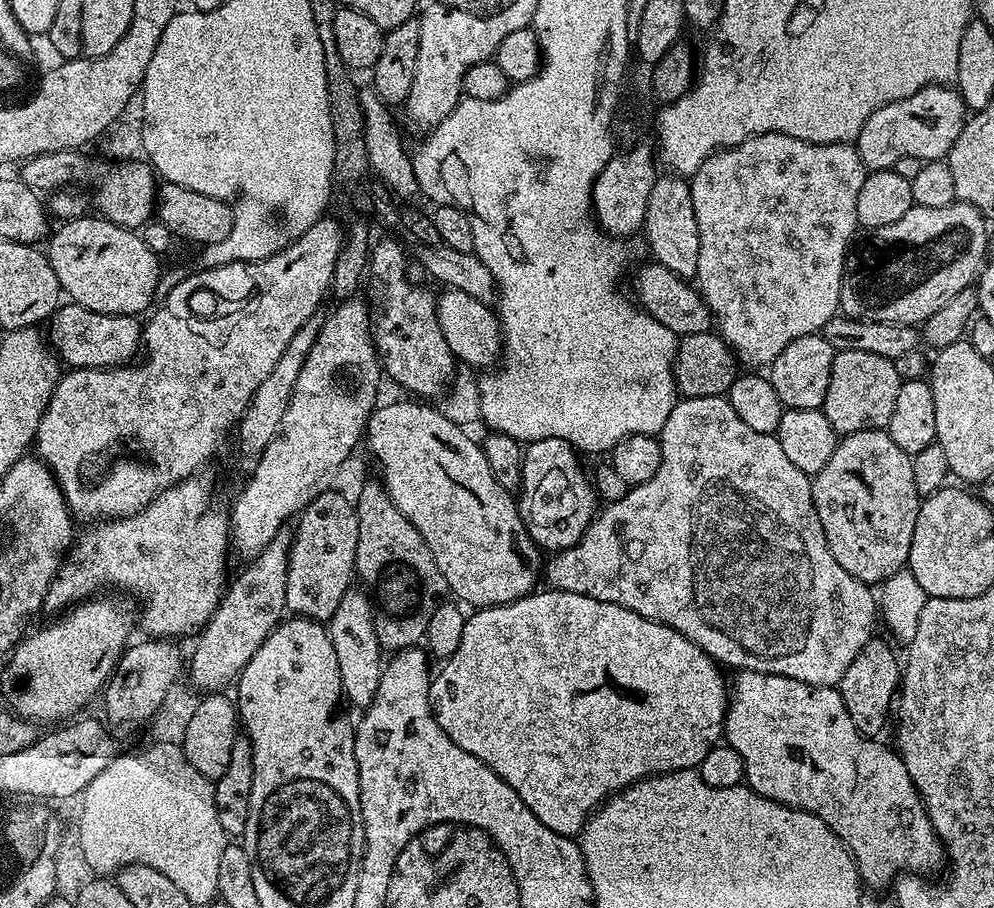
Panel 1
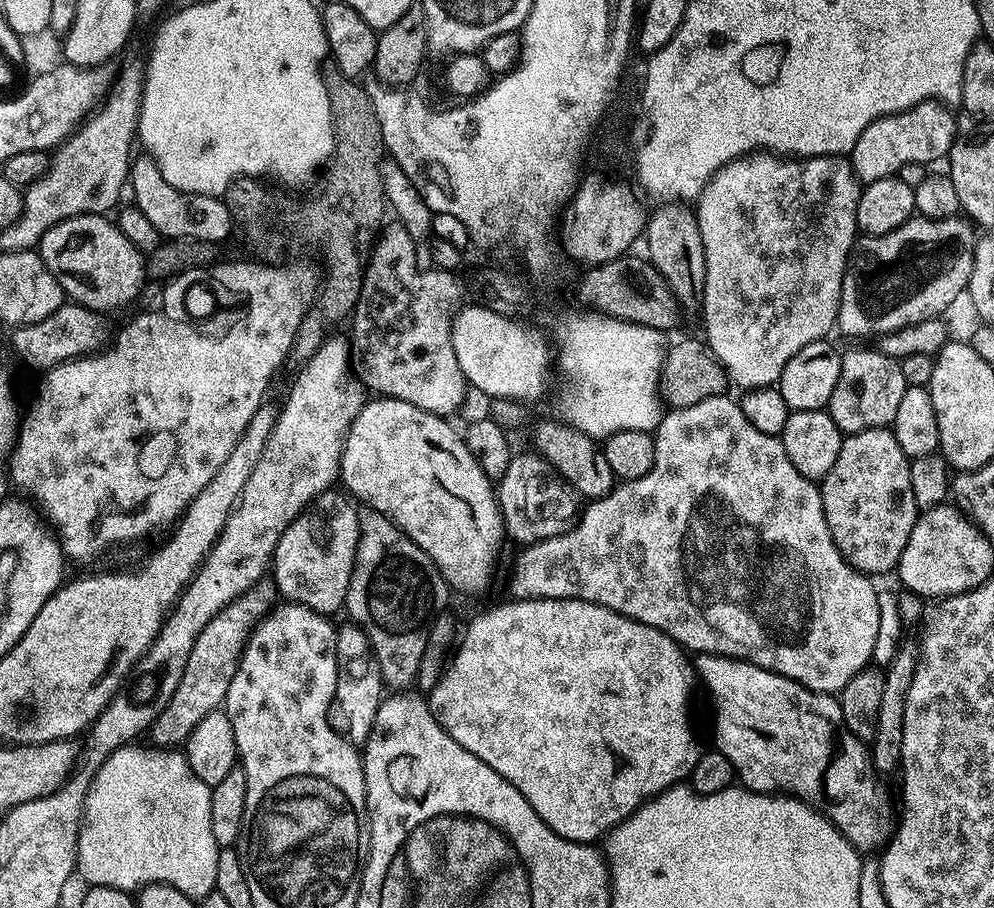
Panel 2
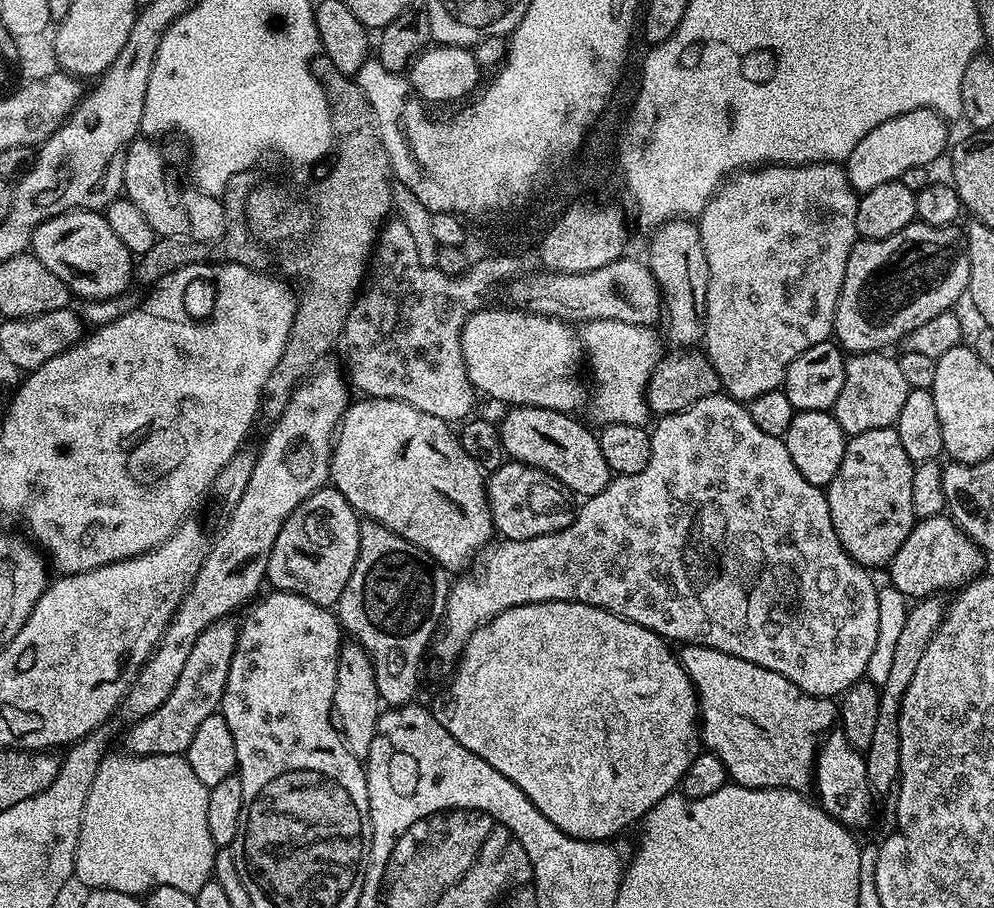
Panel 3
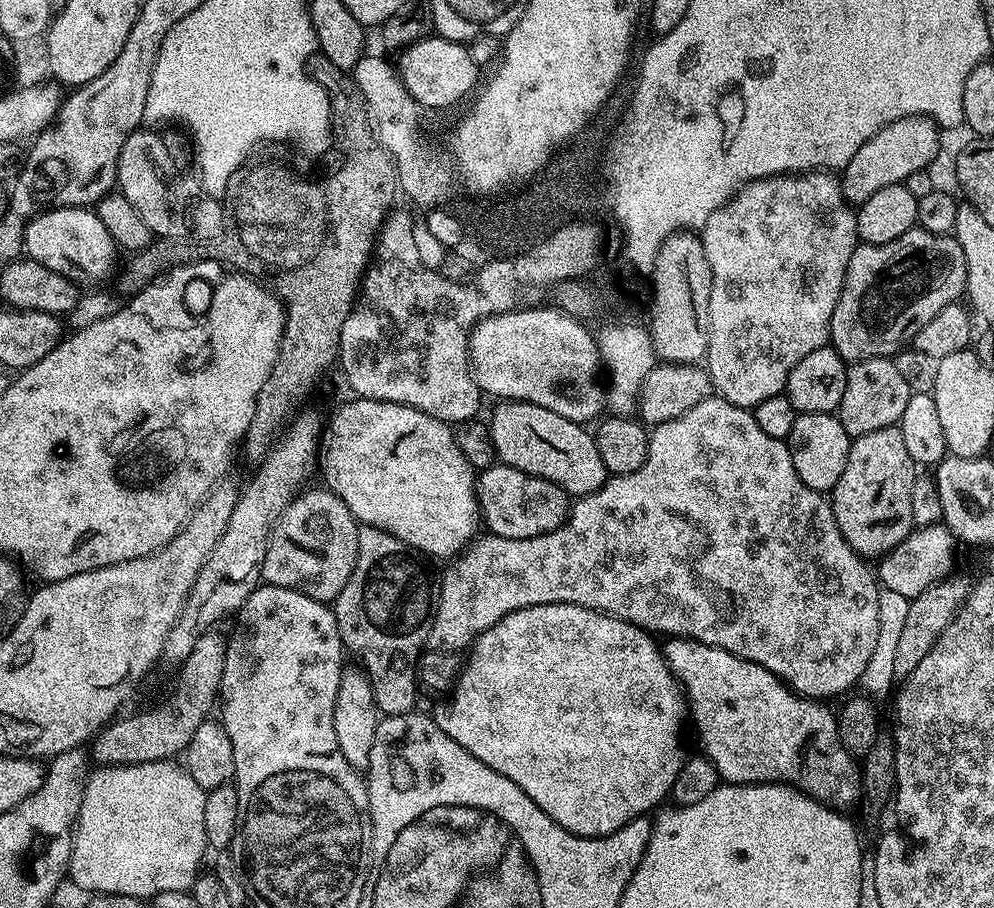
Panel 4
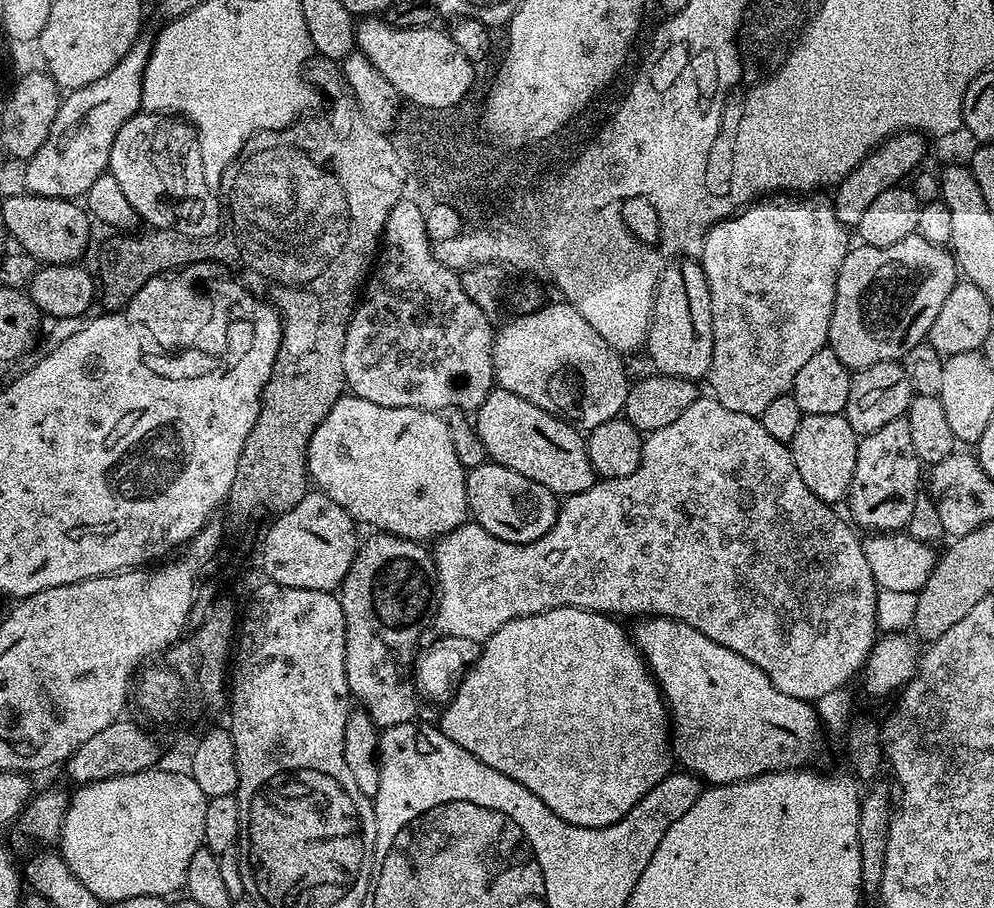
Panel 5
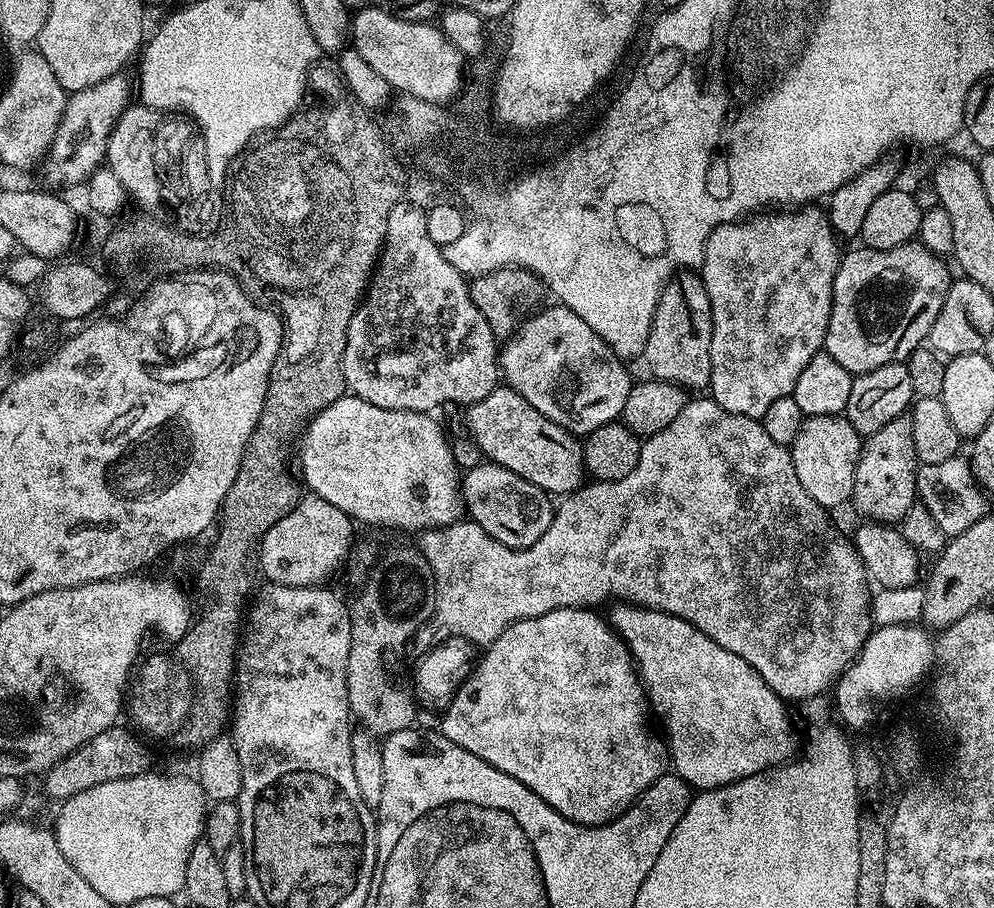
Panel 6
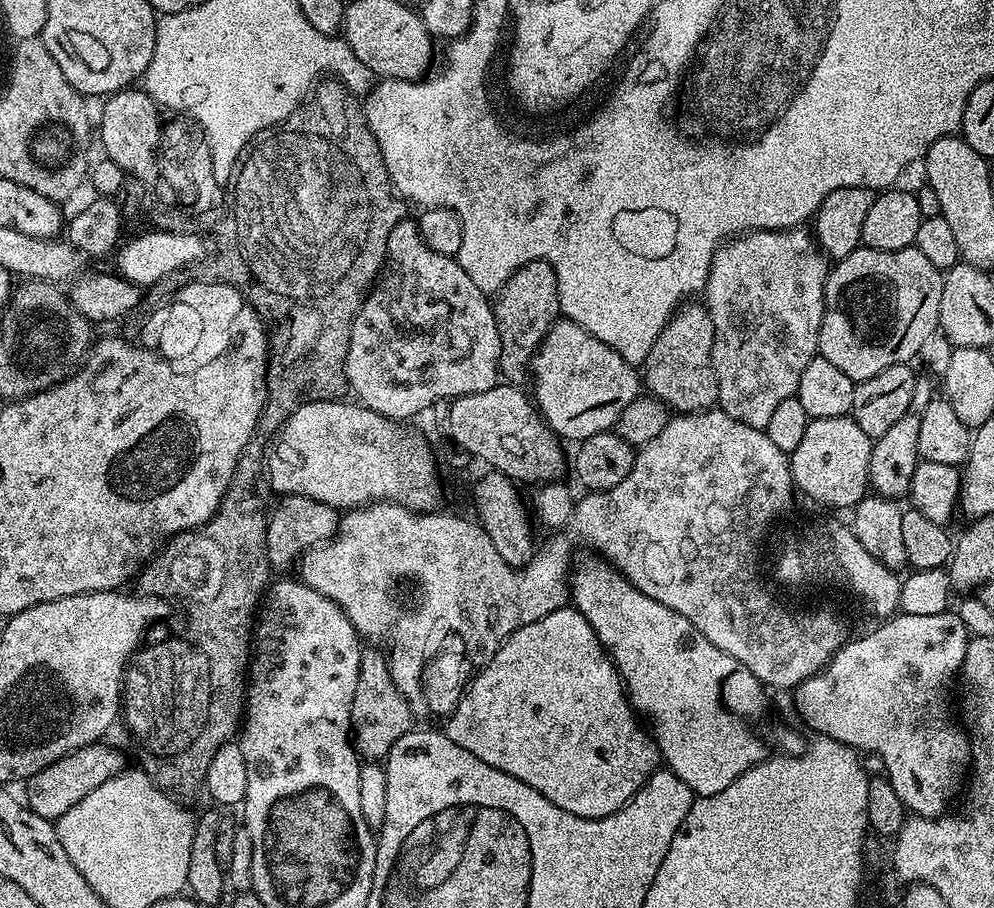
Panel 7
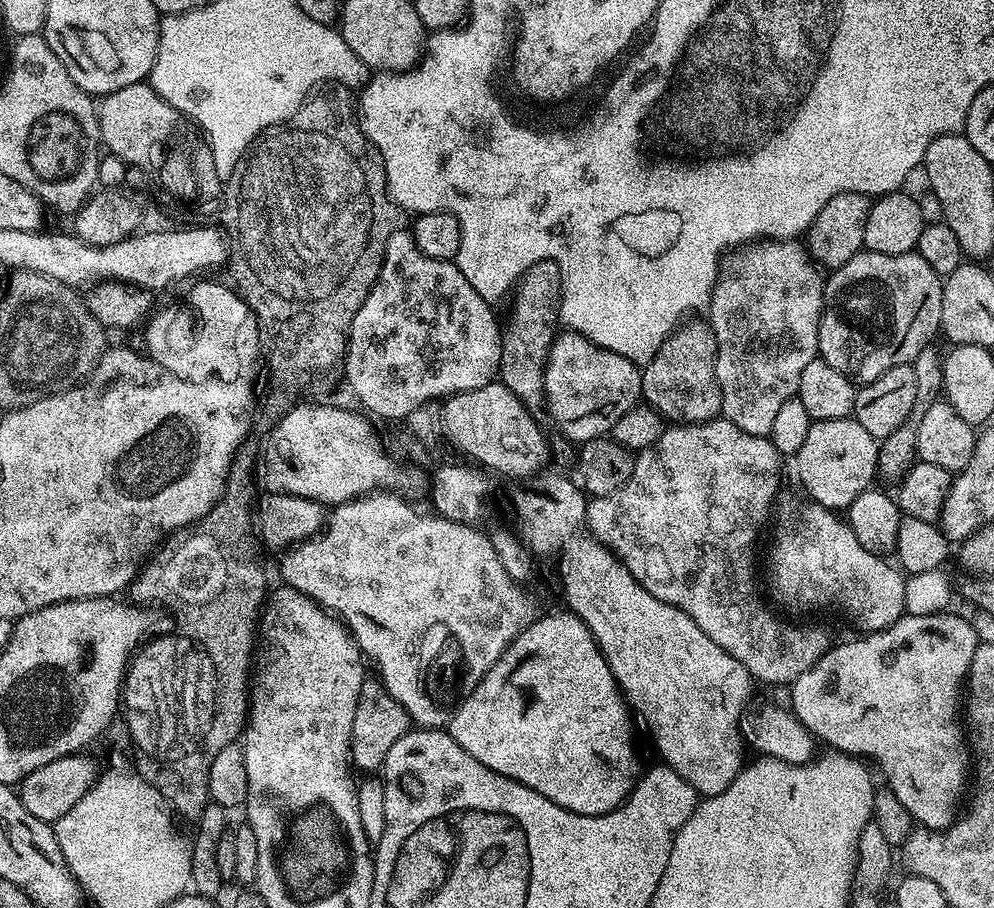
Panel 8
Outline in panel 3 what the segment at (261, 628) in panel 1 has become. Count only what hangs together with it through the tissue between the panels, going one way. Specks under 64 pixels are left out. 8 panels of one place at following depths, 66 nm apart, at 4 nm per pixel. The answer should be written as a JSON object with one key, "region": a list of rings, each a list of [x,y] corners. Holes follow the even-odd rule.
{"region":[[[225,618],[214,622],[194,642],[194,650],[186,657],[186,666],[178,674],[178,682],[158,709],[131,725],[132,729],[124,736],[124,744],[133,756],[178,756],[187,753],[194,733],[206,718],[217,715],[220,699],[224,696],[226,678],[230,674],[230,662],[236,649],[237,625]]]}

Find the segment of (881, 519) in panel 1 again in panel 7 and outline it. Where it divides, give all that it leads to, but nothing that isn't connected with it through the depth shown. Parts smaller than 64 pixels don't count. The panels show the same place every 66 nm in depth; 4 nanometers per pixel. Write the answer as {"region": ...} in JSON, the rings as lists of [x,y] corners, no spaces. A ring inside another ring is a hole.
{"region":[[[919,373],[915,380],[914,393],[910,402],[910,410],[886,430],[886,434],[875,437],[872,445],[872,457],[870,458],[870,470],[868,478],[870,488],[877,496],[894,498],[894,496],[903,497],[910,486],[910,478],[914,478],[914,470],[920,460],[920,451],[918,450],[918,429],[922,427],[922,413],[926,406],[935,399],[938,388],[938,382],[928,374]]]}

